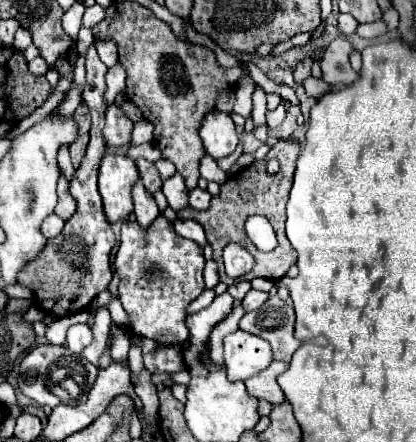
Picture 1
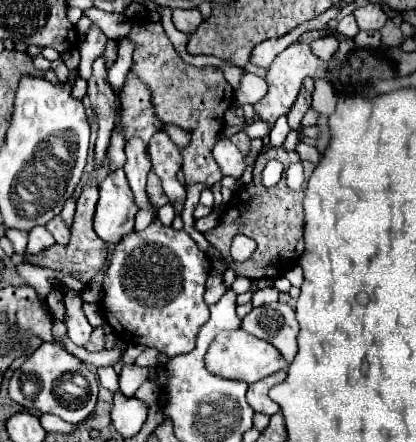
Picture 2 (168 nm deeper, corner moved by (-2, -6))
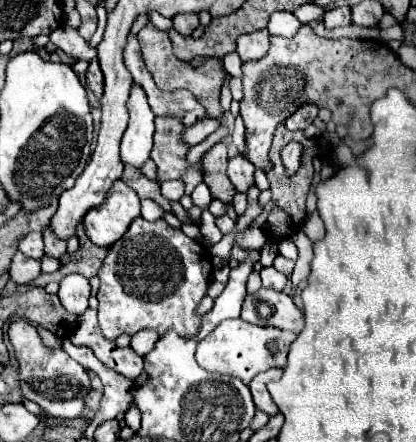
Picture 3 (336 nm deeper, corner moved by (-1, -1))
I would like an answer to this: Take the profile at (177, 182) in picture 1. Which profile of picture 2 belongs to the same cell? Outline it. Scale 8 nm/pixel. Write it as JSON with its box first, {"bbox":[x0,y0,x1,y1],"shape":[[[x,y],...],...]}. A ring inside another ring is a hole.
{"bbox":[148,132,186,203],"shape":[[[156,132],[150,138],[148,152],[152,158],[152,170],[158,174],[162,180],[164,192],[168,196],[170,203],[184,202],[186,199],[186,188],[178,181],[176,174],[182,168],[182,154],[178,146],[170,140],[166,132]]]}

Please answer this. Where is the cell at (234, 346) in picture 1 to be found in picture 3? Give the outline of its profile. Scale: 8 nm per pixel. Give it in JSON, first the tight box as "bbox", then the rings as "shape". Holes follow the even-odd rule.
{"bbox":[197,319,295,385],"shape":[[[227,319],[223,323],[219,323],[217,329],[211,331],[203,341],[199,341],[197,363],[211,373],[233,375],[249,385],[249,381],[257,373],[263,373],[271,367],[285,367],[287,351],[289,351],[289,345],[293,339],[295,339],[295,335],[289,331],[283,331],[283,329],[251,325],[243,319]]]}

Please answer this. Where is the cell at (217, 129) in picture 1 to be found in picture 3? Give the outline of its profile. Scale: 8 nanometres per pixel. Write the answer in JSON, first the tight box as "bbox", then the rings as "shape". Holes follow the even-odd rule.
{"bbox":[227,155,255,193],"shape":[[[241,155],[229,159],[229,163],[227,163],[227,175],[229,175],[233,187],[241,193],[247,193],[247,189],[253,185],[253,171],[255,171],[255,167],[251,165],[251,161],[247,161]]]}

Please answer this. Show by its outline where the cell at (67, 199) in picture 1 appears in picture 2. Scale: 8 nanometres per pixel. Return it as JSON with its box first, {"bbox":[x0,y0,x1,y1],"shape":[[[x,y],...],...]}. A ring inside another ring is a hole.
{"bbox":[44,216,70,246],"shape":[[[60,216],[52,218],[44,228],[54,236],[56,244],[62,244],[62,246],[66,246],[66,244],[68,244],[68,240],[70,240],[70,228],[62,222],[62,218],[60,218]]]}

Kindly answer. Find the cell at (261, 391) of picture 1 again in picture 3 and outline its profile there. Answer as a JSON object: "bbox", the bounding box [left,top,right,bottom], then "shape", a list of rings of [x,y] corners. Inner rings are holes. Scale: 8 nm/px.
{"bbox":[249,369,283,415],"shape":[[[269,369],[269,371],[263,371],[263,373],[255,375],[253,381],[249,383],[249,389],[251,389],[251,395],[253,395],[255,407],[261,409],[261,411],[265,411],[267,415],[275,415],[279,409],[277,409],[277,405],[273,403],[273,399],[271,399],[271,395],[269,395],[269,391],[267,391],[265,385],[267,385],[269,381],[281,379],[281,373],[283,373],[283,369]]]}

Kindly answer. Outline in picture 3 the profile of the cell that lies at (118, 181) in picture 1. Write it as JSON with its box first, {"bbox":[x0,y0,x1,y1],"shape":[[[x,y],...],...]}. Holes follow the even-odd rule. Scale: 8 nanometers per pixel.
{"bbox":[83,179,139,247],"shape":[[[117,179],[107,191],[107,199],[89,209],[83,217],[85,235],[93,245],[109,247],[125,235],[131,221],[139,217],[139,197],[125,185],[123,179]]]}

